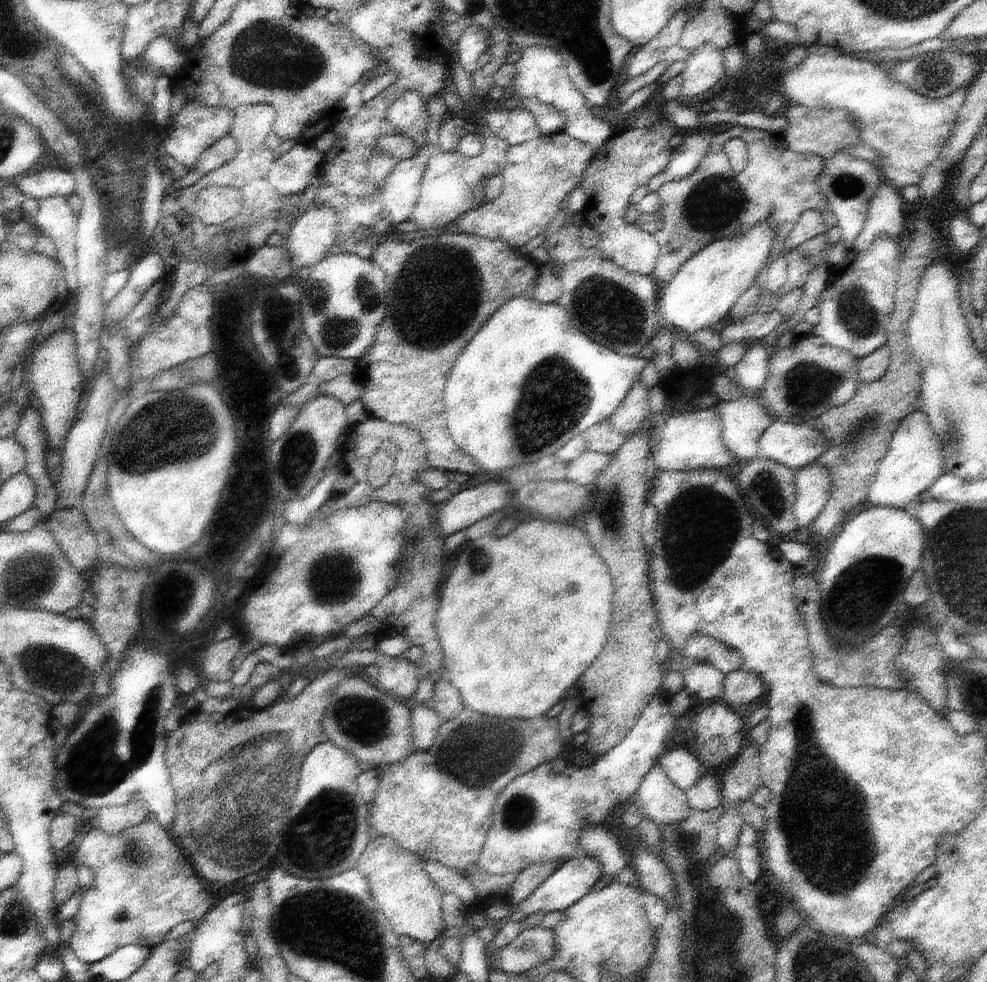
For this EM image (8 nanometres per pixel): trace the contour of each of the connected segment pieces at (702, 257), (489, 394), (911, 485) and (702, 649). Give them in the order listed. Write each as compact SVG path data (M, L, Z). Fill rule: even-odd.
M767 224L753 226L737 238L725 238L709 244L673 276L673 280L659 292L659 314L667 328L673 332L685 330L687 334L699 334L703 330L721 328L733 304L755 284L773 244L773 230Z
M521 296L521 298L513 298L509 302L505 302L489 320L487 324L483 324L483 328L479 328L479 332L473 336L473 340L469 340L469 344L465 346L465 350L459 354L457 362L451 368L451 374L447 378L447 386L445 386L445 420L447 420L447 430L455 442L455 446L465 452L467 456L471 456L479 468L485 474L497 474L501 476L505 470L521 466L521 464L529 464L529 462L537 462L543 460L545 456L553 456L557 454L571 438L583 434L585 430L593 428L595 424L609 420L611 414L615 412L615 408L625 400L625 396L629 394L629 390L639 382L641 370L645 368L645 360L643 358L629 358L629 356L619 356L595 342L591 342L587 336L583 336L579 330L575 330L567 318L567 314L563 312L563 308L559 308L559 304L541 304L539 300L531 298L531 296Z
M919 406L915 412L905 416L893 432L889 450L879 464L875 480L871 482L867 502L871 502L873 508L903 508L911 516L917 516L921 508L921 494L939 480L945 472L943 468L943 442L935 436L927 414Z
M691 636L687 640L683 656L693 662L711 664L713 668L717 668L723 674L735 672L743 664L743 656L739 656L737 650L733 650L733 648L725 646L721 640L709 638L709 636Z

